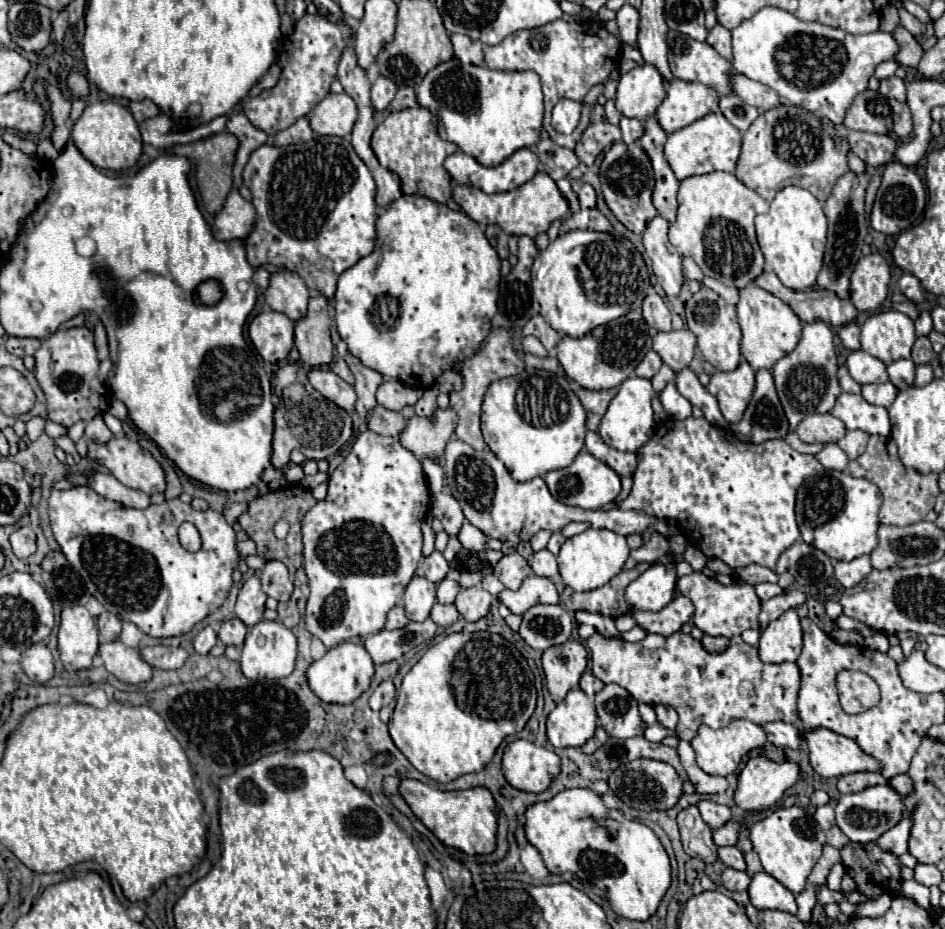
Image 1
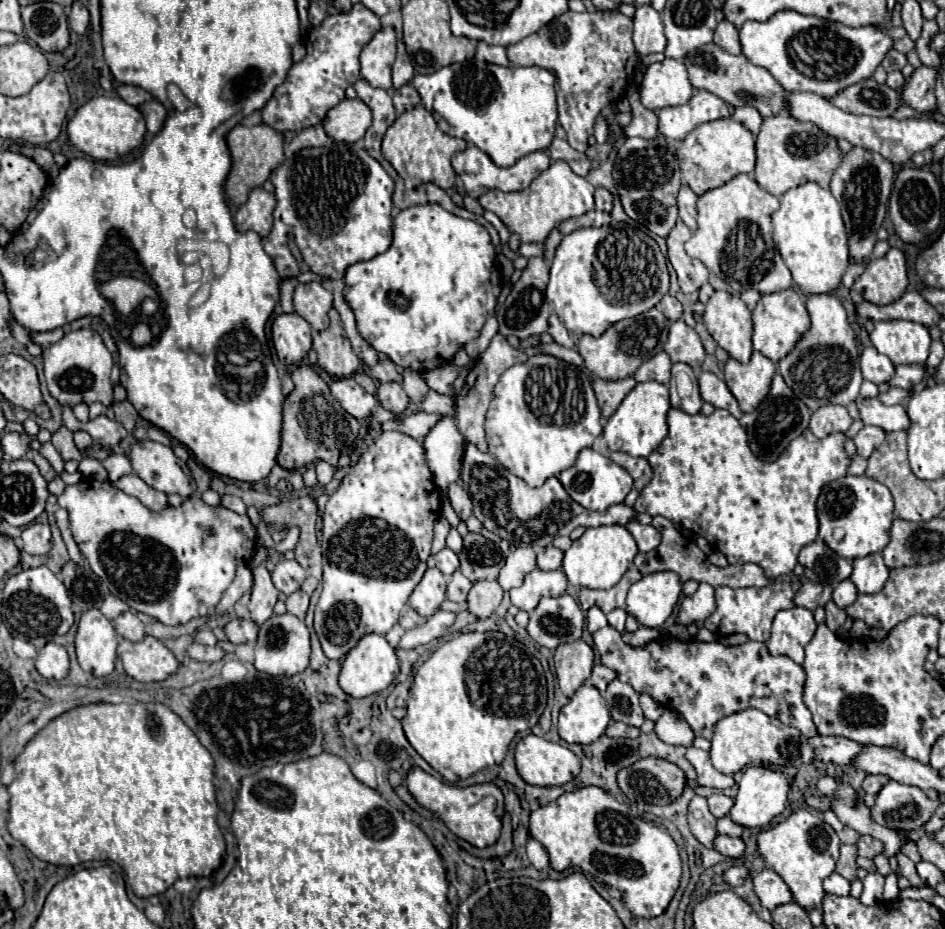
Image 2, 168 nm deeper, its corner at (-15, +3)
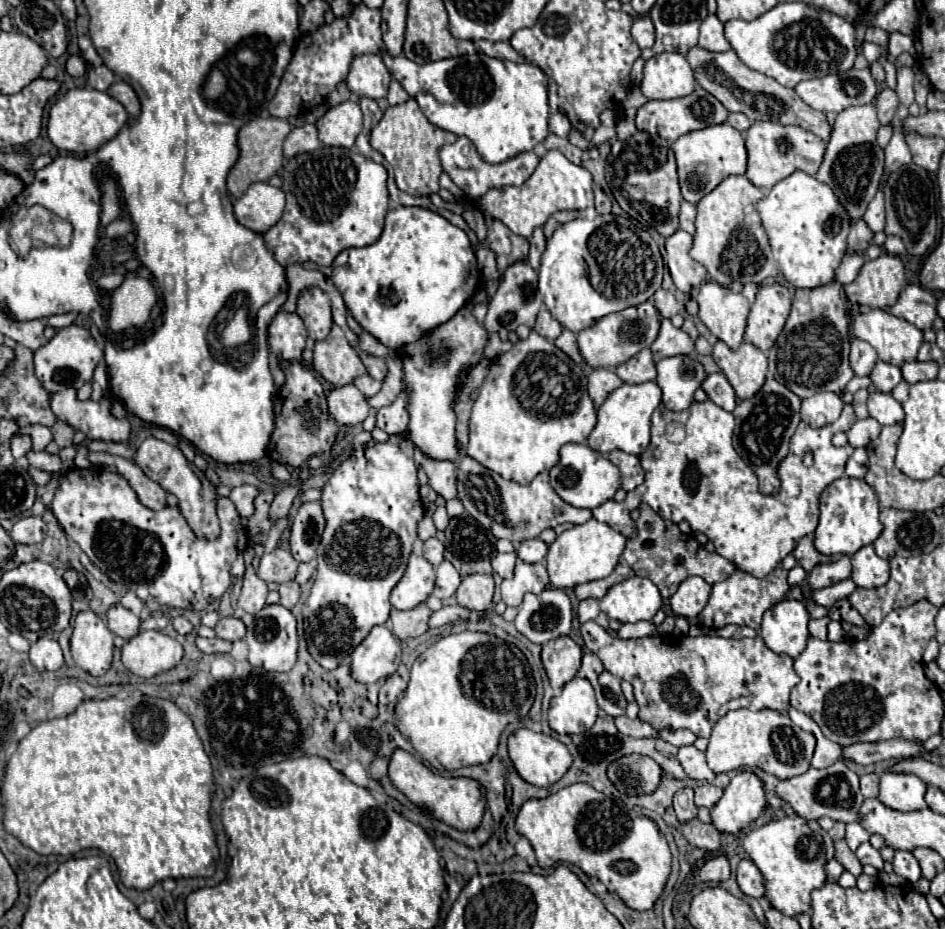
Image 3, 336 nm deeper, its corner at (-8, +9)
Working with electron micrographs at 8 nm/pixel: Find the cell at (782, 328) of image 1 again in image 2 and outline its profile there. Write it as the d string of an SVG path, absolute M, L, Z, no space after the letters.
M792 288L774 294L764 294L752 312L752 320L754 320L754 334L752 334L754 350L762 352L766 358L774 362L784 358L800 340L800 336L808 330L808 312L804 298Z

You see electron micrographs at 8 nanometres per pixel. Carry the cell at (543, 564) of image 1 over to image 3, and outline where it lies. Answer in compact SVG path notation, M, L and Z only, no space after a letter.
M533 538L533 540L529 540L529 542L521 542L517 554L519 554L519 558L521 558L523 562L535 564L535 562L541 562L541 560L547 556L547 550L549 550L549 546L547 546L543 540Z

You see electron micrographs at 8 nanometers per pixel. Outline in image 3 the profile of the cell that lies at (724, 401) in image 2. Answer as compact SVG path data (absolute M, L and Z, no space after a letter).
M721 372L709 374L709 376L703 380L701 388L707 392L709 400L713 400L713 402L715 402L717 406L721 406L723 410L727 410L727 412L733 412L733 410L735 410L735 404L737 404L735 390L733 390L733 386L729 384L729 380L727 380Z

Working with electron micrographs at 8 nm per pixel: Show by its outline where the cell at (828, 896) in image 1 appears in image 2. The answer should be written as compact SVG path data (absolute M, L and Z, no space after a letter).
M832 874L832 876L828 876L826 880L824 880L824 890L828 892L828 894L836 894L836 896L846 896L848 892L850 892L850 882L844 878L844 876L840 876L840 874Z

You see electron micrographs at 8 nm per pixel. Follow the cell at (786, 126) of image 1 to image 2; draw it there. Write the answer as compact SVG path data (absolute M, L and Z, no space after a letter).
M772 116L762 122L756 136L756 182L770 194L782 196L786 190L806 182L828 188L828 182L842 162L842 150L834 136L828 136L816 124L800 122L792 116Z

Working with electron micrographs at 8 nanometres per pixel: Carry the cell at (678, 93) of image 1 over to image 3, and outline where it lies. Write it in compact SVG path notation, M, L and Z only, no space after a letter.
M695 86L695 90L689 96L683 98L673 98L673 100L649 100L645 106L641 106L637 110L637 128L645 130L645 132L657 132L661 138L665 140L677 140L679 136L687 134L689 130L699 130L705 126L713 126L713 124L721 124L725 122L729 116L727 108L707 90L703 90L701 86Z

